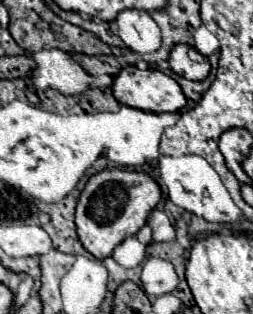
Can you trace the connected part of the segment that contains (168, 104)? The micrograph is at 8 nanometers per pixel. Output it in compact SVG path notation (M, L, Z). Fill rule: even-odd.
M122 68L112 84L114 98L130 108L148 112L178 112L186 106L186 96L176 80L158 70Z

